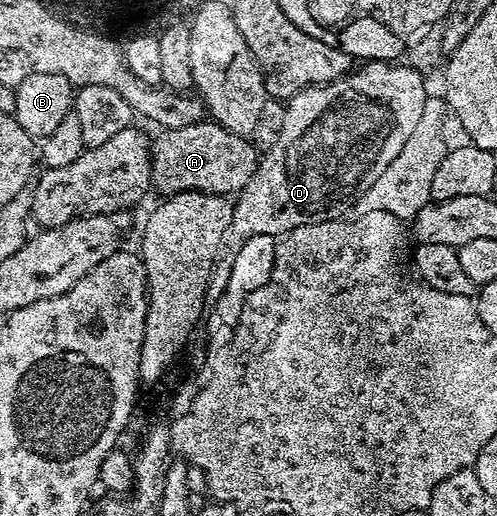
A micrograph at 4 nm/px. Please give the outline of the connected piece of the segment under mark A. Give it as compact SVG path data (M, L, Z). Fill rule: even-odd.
M201 120L186 128L161 129L159 133L150 146L152 186L157 195L197 190L203 194L235 196L250 184L256 171L258 151L245 135L230 132L211 120Z

